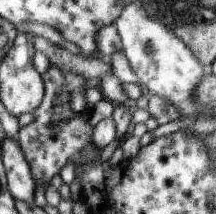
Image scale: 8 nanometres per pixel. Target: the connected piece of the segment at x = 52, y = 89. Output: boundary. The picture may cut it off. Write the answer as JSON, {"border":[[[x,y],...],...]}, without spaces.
{"border":[[[49,64],[47,70],[40,74],[44,86],[44,95],[39,106],[35,108],[33,120],[18,128],[16,143],[29,165],[32,179],[44,188],[59,170],[87,144],[92,142],[92,126],[87,122],[88,108],[83,99],[87,88],[85,78],[72,72],[61,72]]]}

